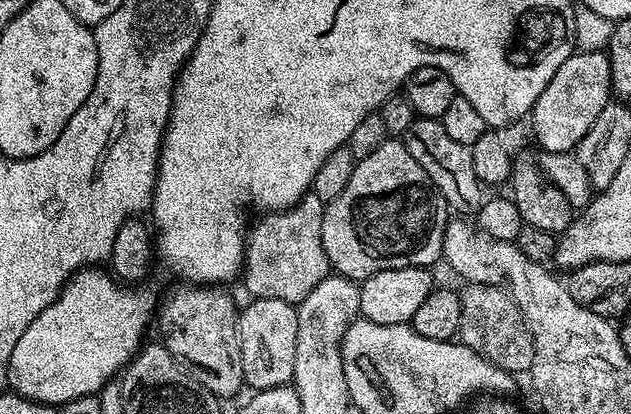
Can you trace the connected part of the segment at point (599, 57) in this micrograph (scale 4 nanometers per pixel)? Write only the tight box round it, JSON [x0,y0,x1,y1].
[528,51,612,153]

